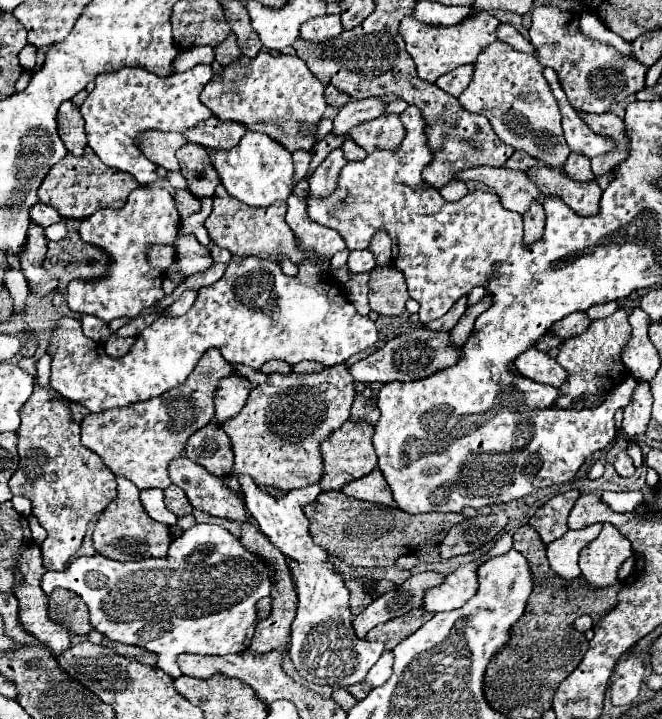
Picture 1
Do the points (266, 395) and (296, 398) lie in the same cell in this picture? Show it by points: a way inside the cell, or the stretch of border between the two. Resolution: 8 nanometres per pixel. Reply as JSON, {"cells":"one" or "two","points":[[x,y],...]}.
{"cells":"one","points":[[281,404]]}

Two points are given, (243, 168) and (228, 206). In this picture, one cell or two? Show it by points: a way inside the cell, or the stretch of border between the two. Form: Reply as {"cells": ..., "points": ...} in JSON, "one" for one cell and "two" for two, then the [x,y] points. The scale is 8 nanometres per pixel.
{"cells":"two","points":[[221,184],[225,186],[229,195],[253,207],[268,207],[275,201],[286,201]]}

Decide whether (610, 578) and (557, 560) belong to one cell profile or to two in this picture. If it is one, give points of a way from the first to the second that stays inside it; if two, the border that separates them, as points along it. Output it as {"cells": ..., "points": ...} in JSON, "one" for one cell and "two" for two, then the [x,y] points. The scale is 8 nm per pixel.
{"cells":"two","points":[[581,577],[581,568],[578,564],[581,549],[597,538],[604,524]]}

